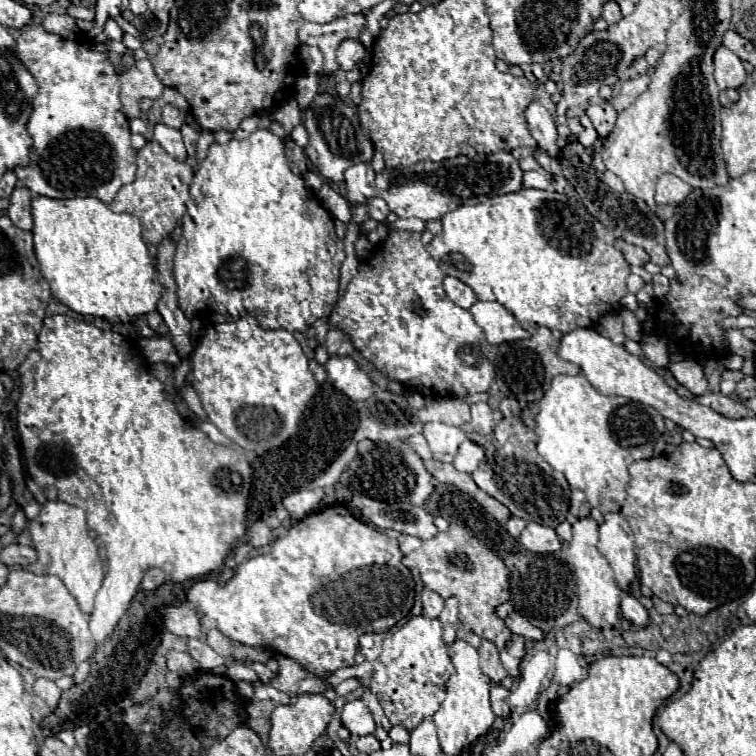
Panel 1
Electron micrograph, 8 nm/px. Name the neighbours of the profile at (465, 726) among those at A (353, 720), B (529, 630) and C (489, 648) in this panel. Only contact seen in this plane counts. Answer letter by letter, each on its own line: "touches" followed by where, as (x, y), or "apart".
A: apart
B: apart
C: touches (481, 668)

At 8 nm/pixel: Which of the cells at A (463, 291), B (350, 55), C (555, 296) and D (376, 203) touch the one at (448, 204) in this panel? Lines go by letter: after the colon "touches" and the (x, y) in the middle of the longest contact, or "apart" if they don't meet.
A: apart
B: apart
C: touches (481, 198)
D: touches (385, 202)

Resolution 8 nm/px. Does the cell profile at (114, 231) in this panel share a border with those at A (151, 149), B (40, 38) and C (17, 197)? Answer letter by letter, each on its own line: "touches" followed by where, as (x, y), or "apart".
A: touches (135, 216)
B: touches (75, 197)
C: touches (31, 214)

